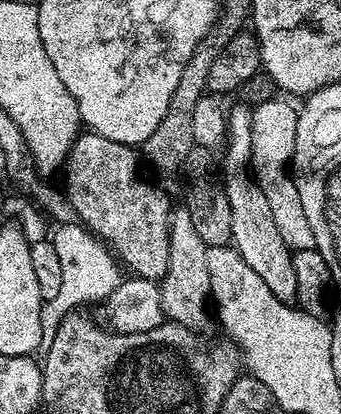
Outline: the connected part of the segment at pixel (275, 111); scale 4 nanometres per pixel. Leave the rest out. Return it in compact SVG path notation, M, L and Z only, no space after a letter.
M268 97L263 102L254 104L251 113L253 117L251 169L266 199L269 200L269 209L273 209L273 221L277 221L281 237L285 237L285 245L290 247L292 252L296 252L301 249L315 249L315 238L313 229L309 229L309 220L305 218L305 209L301 206L301 193L297 193L297 185L289 170L295 158L299 113L296 104L286 103L291 101L283 99Z

